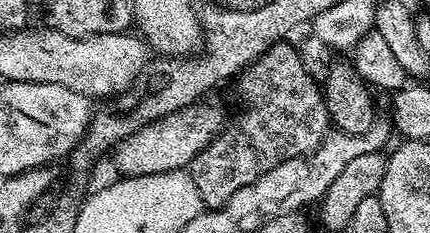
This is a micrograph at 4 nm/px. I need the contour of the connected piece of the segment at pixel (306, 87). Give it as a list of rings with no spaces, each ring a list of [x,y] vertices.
[[[279,42],[272,45],[268,51],[263,52],[249,68],[245,69],[244,77],[246,76],[246,89],[242,92],[242,100],[246,103],[246,109],[239,114],[238,117],[231,119],[227,123],[226,127],[223,128],[222,133],[208,145],[204,150],[200,150],[200,154],[196,154],[196,158],[191,162],[188,169],[189,174],[192,179],[196,182],[196,190],[200,190],[200,198],[202,199],[203,205],[207,209],[213,210],[215,208],[220,208],[224,202],[228,202],[228,198],[232,198],[232,194],[236,194],[236,190],[240,190],[240,186],[248,186],[252,182],[256,182],[258,176],[262,176],[268,171],[272,166],[276,166],[280,162],[285,160],[291,160],[297,156],[309,156],[311,152],[314,152],[321,146],[323,140],[326,139],[328,133],[331,131],[332,125],[330,123],[330,115],[326,109],[326,97],[324,95],[323,89],[313,80],[312,77],[306,73],[306,68],[304,65],[298,61],[298,52],[296,49],[290,45],[290,42]]]

